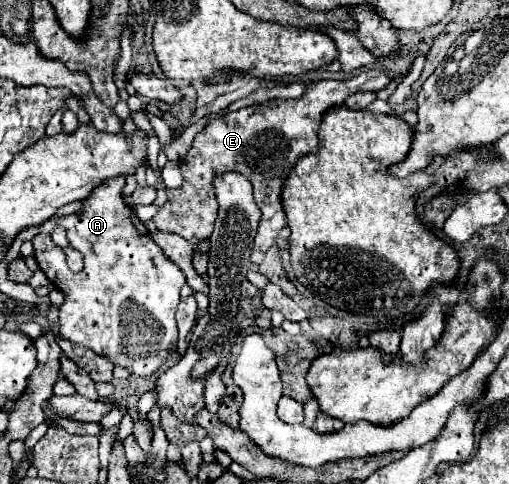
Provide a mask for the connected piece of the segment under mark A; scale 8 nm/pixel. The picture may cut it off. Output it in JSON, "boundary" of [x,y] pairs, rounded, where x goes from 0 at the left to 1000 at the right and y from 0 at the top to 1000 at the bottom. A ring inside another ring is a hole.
{"boundary":[[[246,362],[238,370],[210,370],[179,403],[171,415],[163,415],[163,428],[132,444],[124,452],[96,452],[77,473],[81,481],[65,494],[69,506],[69,535],[92,576],[128,605],[128,622],[116,638],[116,692],[120,700],[136,700],[143,709],[167,713],[183,721],[191,733],[202,733],[218,742],[222,754],[250,758],[261,775],[289,779],[308,771],[324,746],[336,738],[332,713],[348,709],[348,663],[344,643],[352,630],[352,601],[363,589],[363,568],[356,556],[320,527],[320,519],[305,506],[305,498],[293,490],[289,469],[269,452],[265,436],[246,424],[242,415],[242,386],[246,386]],[[104,469],[128,469],[136,502],[163,523],[167,531],[167,556],[159,564],[143,564],[128,543],[128,523],[120,510],[112,510],[100,498]]]}

